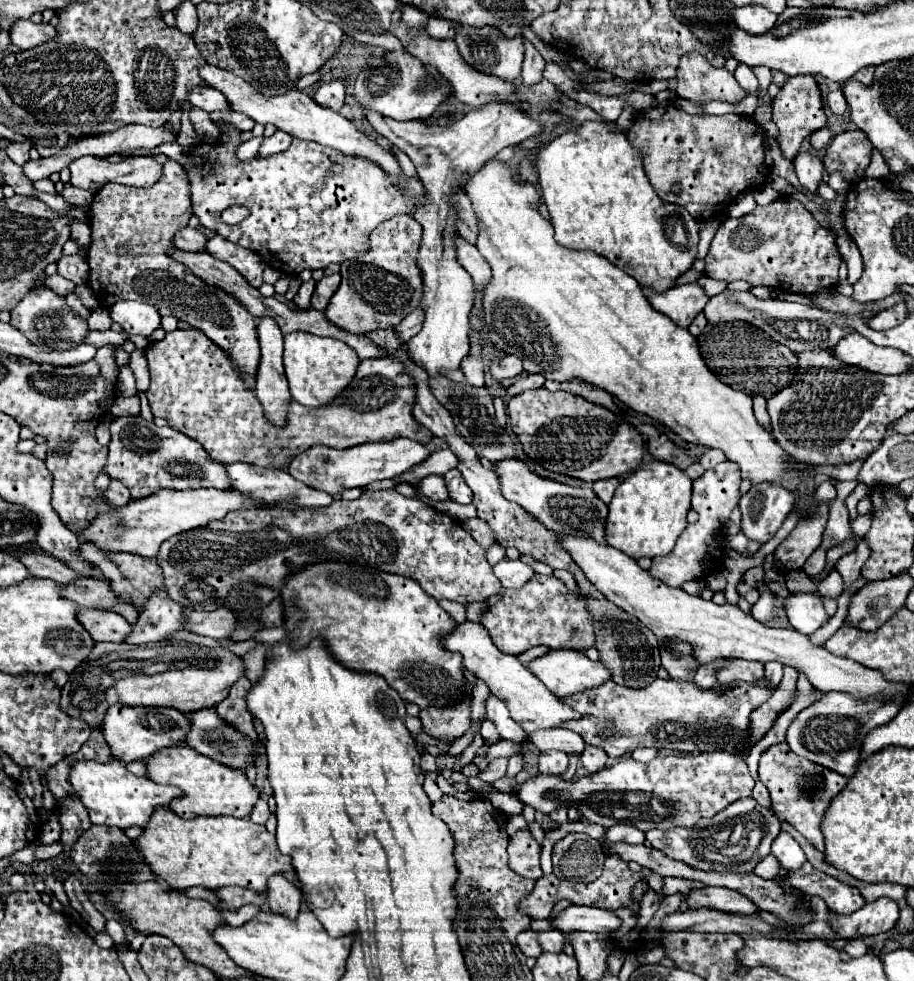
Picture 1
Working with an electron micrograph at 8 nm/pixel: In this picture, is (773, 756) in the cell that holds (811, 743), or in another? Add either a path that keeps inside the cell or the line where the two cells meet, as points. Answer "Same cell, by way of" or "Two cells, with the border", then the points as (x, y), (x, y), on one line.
Two cells, with the border (787, 742), (789, 742), (790, 749), (796, 755), (838, 773)

